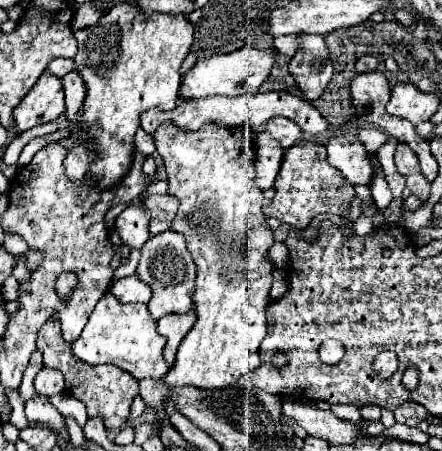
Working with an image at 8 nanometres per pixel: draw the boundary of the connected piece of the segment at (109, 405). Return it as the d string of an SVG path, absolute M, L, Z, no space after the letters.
M51 318L41 326L41 332L37 334L36 348L42 353L44 366L55 368L65 376L65 392L85 405L89 418L101 418L107 432L121 430L121 426L125 426L131 402L139 392L137 380L129 376L129 372L115 368L111 364L91 366L75 358L69 348L69 342L65 342L61 336L57 318Z

